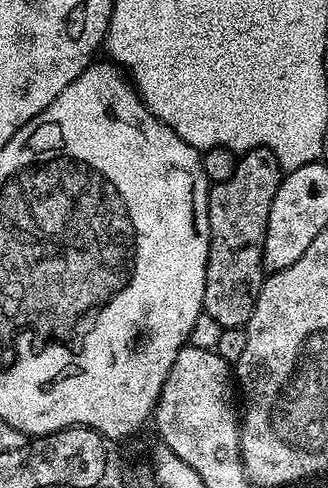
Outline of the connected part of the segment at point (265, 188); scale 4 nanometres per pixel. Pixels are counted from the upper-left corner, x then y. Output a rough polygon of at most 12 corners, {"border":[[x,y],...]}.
{"border":[[255,148],[208,190],[203,315],[243,328],[282,179]]}

